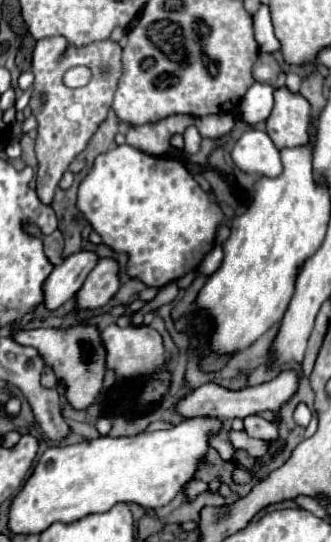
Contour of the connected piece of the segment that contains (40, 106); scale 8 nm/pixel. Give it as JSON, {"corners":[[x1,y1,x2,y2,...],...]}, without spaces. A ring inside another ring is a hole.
{"corners":[[46,37,38,39,32,53,32,75,34,75,34,89,30,97,30,111,38,121,36,127,36,159,38,159,38,175,36,175,36,193,44,205,52,205,54,191,58,187,60,177,74,161,74,157,84,151,86,143,98,129,98,125,106,119,106,113,112,105,112,97,116,91,116,83,120,77,120,45,114,41,104,43,90,43,88,47,76,49,70,47,64,57,60,53,66,49,66,39,60,37],[76,65,90,67,92,79,86,87,68,89,62,83,62,75]]}

